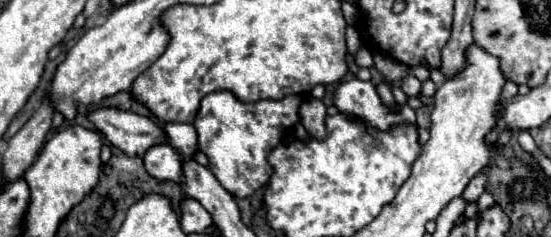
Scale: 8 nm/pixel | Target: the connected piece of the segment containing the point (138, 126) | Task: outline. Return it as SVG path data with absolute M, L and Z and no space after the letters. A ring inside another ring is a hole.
M97 108L93 112L87 112L87 120L95 124L95 128L101 130L115 148L131 158L143 156L149 146L167 142L163 128L159 128L149 118L129 110Z

